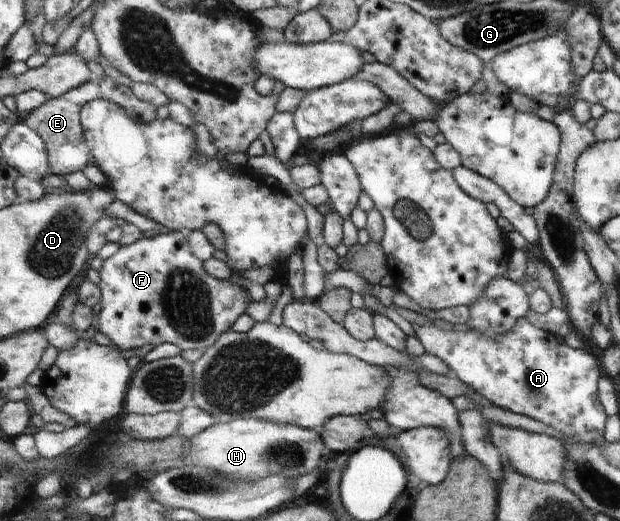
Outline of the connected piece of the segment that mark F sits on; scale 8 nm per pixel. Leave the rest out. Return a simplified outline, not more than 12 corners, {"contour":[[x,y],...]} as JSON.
{"contour":[[186,232],[104,260],[97,331],[119,350],[215,345],[253,301]]}

